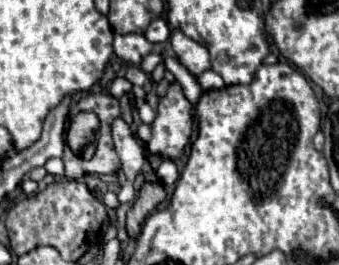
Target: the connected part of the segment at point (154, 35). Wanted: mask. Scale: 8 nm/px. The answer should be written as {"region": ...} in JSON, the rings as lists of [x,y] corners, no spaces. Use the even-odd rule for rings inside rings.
{"region":[[[155,18],[149,26],[147,26],[147,30],[145,30],[145,38],[149,40],[149,42],[165,42],[167,38],[169,38],[169,26],[167,26],[167,22],[165,20],[161,20],[161,18]]]}

